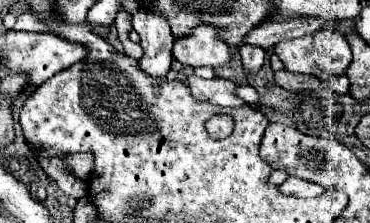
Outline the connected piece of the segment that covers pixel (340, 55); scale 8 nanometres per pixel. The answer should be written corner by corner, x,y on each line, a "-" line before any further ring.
320,29
316,33
310,33
310,35
298,37
298,39
280,41
280,43
274,45
272,51
280,57
280,61
284,63
284,67
288,71
316,75
324,83
330,83
332,77
336,77
340,73
346,73
348,63
352,61
352,53
350,53
350,47
348,47
344,35
340,31
334,31
334,29

